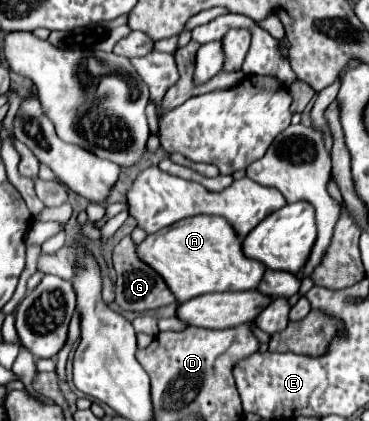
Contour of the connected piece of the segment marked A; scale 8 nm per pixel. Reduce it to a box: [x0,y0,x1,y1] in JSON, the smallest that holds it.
[138,216,266,302]

